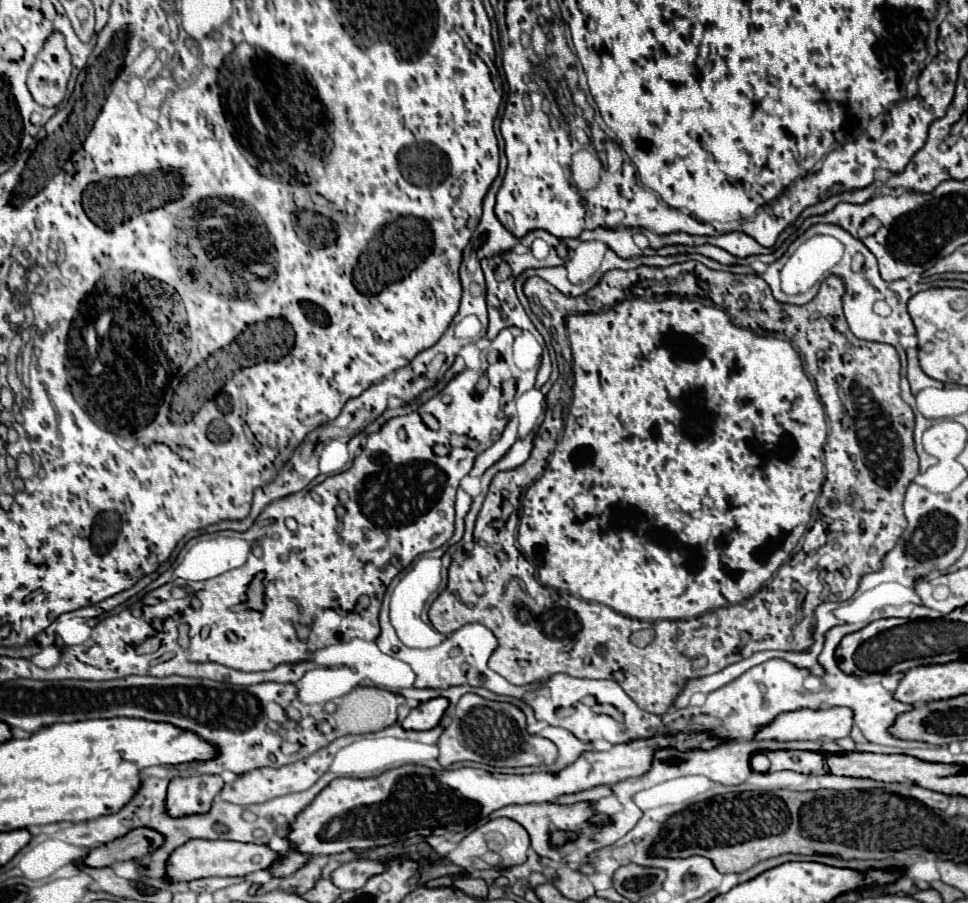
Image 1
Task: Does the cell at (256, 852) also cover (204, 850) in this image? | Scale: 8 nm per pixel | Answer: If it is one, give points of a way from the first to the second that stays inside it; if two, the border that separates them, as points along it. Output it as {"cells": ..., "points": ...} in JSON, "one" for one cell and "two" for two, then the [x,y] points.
{"cells":"one","points":[[230,850]]}

